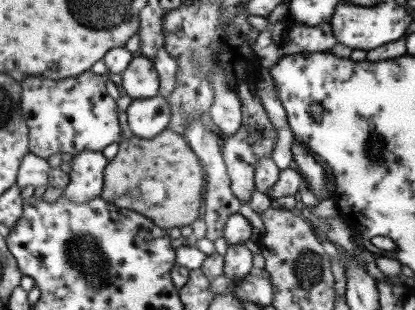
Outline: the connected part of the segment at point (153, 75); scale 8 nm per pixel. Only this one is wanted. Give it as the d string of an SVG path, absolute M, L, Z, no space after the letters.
M136 54L122 73L122 90L132 99L159 95L159 75L152 60Z

